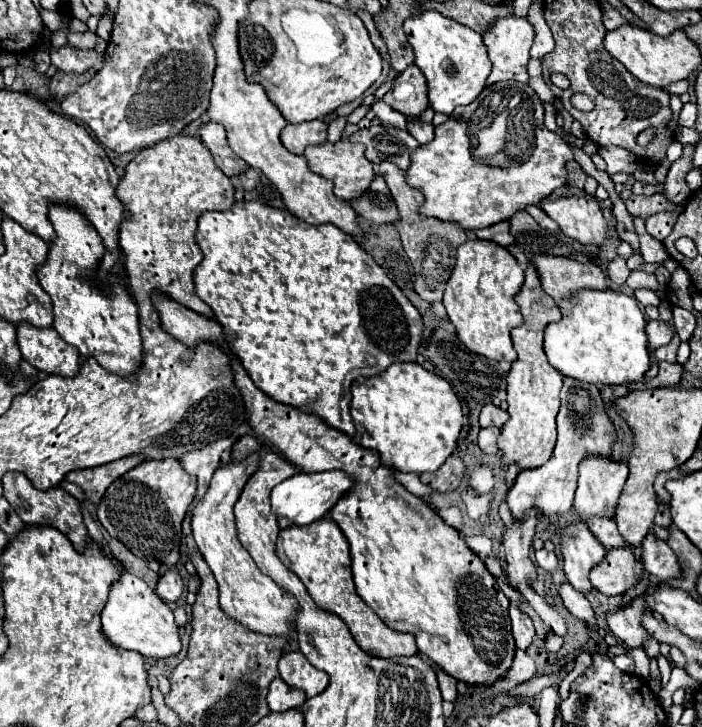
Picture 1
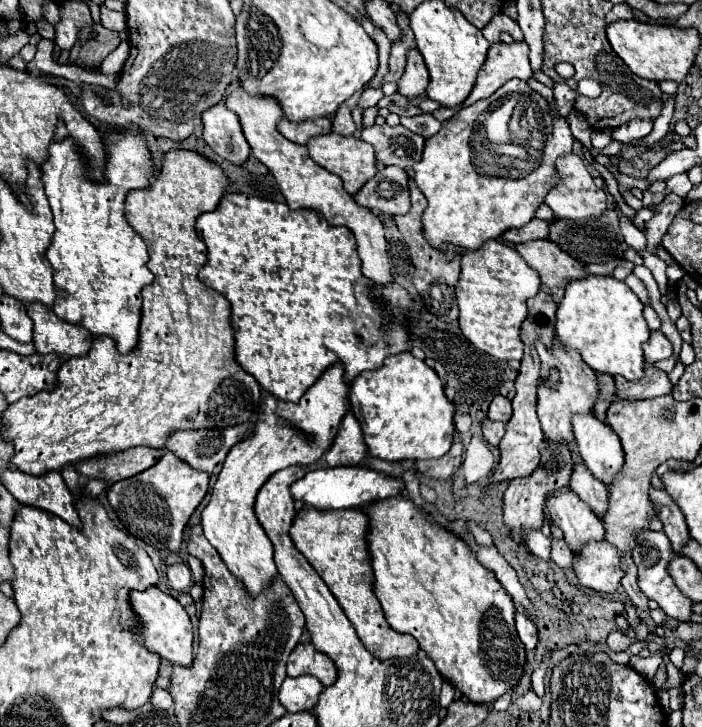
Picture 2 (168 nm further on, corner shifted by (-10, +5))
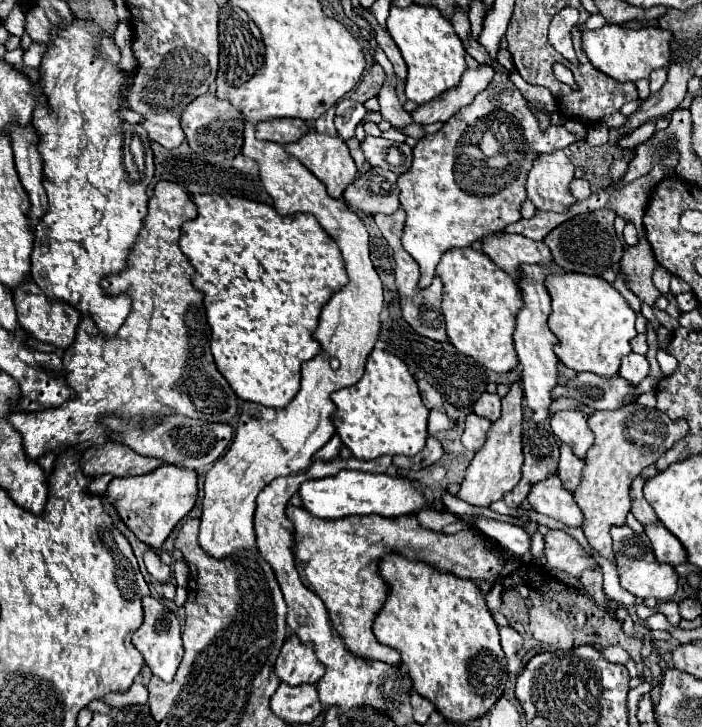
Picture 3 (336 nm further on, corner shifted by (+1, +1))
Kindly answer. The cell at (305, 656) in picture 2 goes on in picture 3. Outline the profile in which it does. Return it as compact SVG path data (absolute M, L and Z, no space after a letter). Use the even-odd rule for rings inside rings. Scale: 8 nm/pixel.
M297 636L285 640L275 662L275 674L291 686L317 684L325 674L325 666L317 660L311 644L301 644Z

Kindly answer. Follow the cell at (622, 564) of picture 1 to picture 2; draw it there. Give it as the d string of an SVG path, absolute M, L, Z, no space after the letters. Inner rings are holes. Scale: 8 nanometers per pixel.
M588 542L580 552L574 552L574 572L578 576L578 582L590 590L596 592L616 592L620 586L620 580L624 576L624 572L620 570L620 556L618 550L608 544L608 542Z

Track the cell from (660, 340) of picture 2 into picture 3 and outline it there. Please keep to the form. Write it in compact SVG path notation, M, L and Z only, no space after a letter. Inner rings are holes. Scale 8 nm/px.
M631 352L631 354L625 356L625 360L621 362L621 372L619 372L619 376L623 376L625 380L629 380L631 384L639 384L647 374L649 374L649 360L647 360L647 356L643 356L643 354Z

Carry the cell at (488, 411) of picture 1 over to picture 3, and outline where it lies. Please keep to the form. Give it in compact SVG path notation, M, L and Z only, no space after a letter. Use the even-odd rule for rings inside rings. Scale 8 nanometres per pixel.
M485 392L485 394L477 400L477 404L473 406L473 412L475 412L477 416L483 416L483 418L495 422L495 420L501 416L501 398L499 398L497 394Z

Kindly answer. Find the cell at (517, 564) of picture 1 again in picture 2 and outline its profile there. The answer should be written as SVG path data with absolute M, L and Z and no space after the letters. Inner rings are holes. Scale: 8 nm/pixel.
M544 440L540 448L540 468L524 480L512 480L506 494L504 494L504 522L514 532L516 538L522 538L522 530L538 530L544 522L544 502L550 490L564 488L570 482L572 474L572 454L570 448L564 448L564 444L550 444Z

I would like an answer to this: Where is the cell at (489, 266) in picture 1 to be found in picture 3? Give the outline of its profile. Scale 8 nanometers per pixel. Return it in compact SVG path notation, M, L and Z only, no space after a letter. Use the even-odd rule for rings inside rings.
M473 248L449 250L437 266L437 276L443 280L443 314L449 342L489 370L509 372L515 368L513 330L517 312L523 306L519 282L497 268L487 254Z

